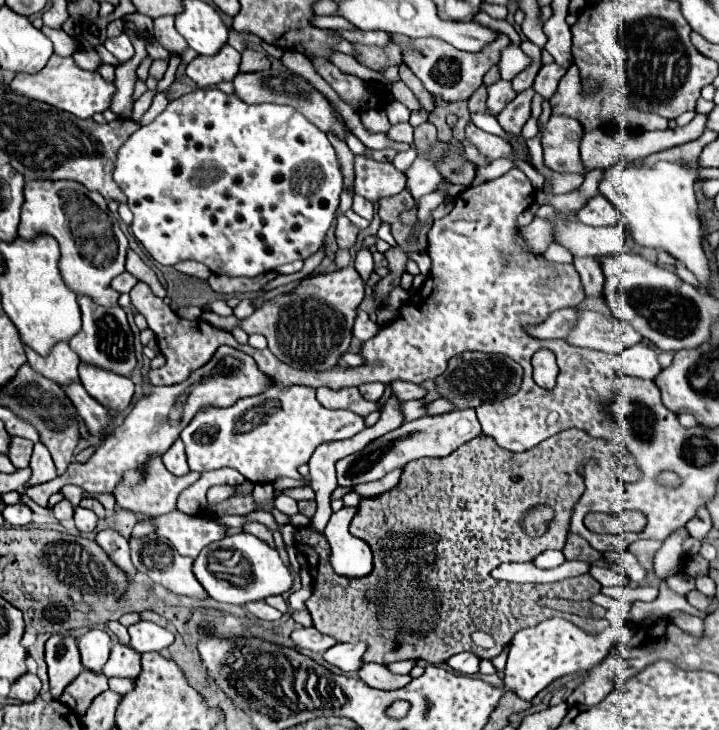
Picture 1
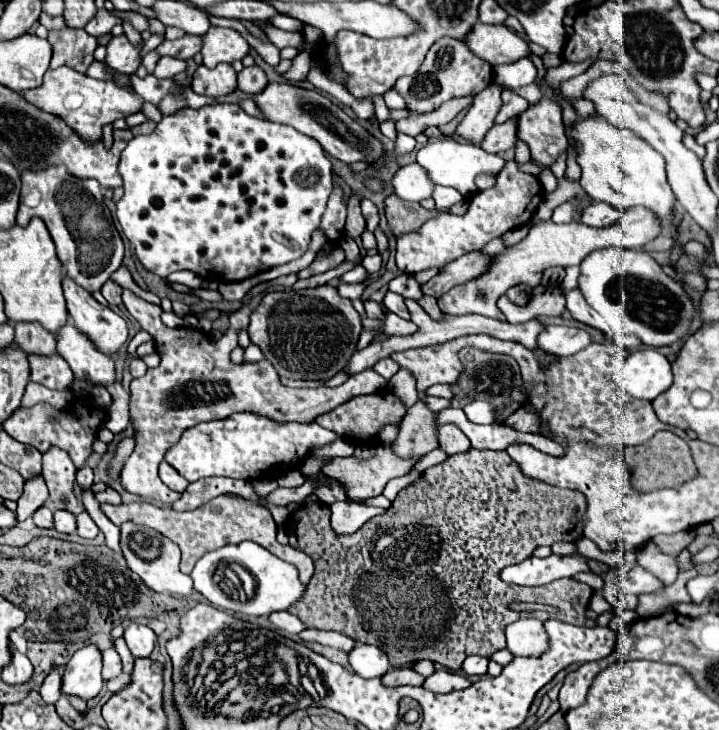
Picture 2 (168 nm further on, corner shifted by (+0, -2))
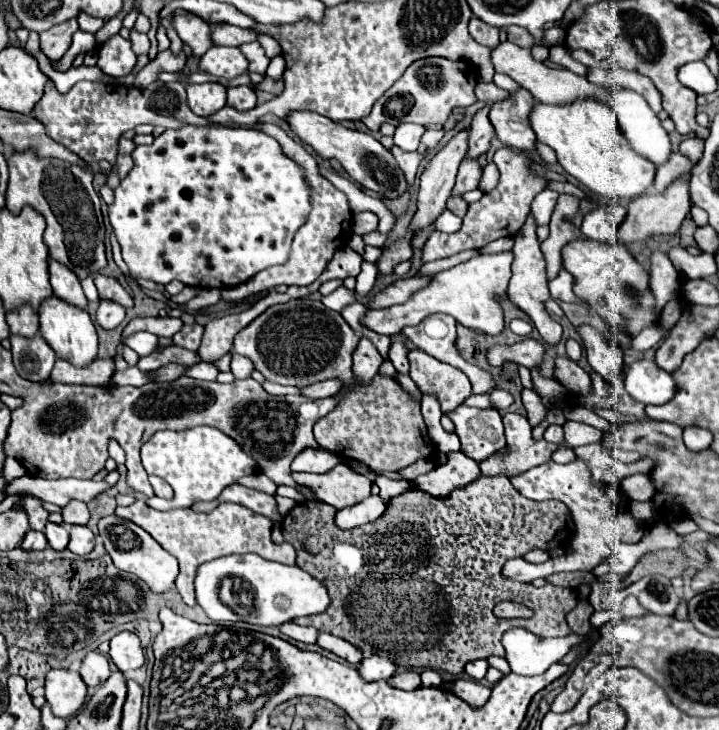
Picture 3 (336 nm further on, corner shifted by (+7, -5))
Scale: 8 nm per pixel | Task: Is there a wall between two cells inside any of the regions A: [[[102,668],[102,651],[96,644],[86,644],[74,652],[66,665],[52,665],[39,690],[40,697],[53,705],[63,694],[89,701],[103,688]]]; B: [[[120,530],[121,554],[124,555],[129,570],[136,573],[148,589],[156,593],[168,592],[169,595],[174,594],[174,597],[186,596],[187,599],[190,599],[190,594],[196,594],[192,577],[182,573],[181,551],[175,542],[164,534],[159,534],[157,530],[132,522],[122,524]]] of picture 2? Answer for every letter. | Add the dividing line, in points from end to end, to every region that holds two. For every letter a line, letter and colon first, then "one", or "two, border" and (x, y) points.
A: two, border (63, 665), (60, 683), (60, 690), (63, 693)
B: one

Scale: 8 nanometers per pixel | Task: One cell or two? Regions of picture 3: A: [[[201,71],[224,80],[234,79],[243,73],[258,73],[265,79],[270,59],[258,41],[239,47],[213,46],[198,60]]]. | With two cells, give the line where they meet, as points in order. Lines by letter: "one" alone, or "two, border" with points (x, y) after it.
A: two, border (239, 47), (242, 54), (248, 60), (248, 70)

